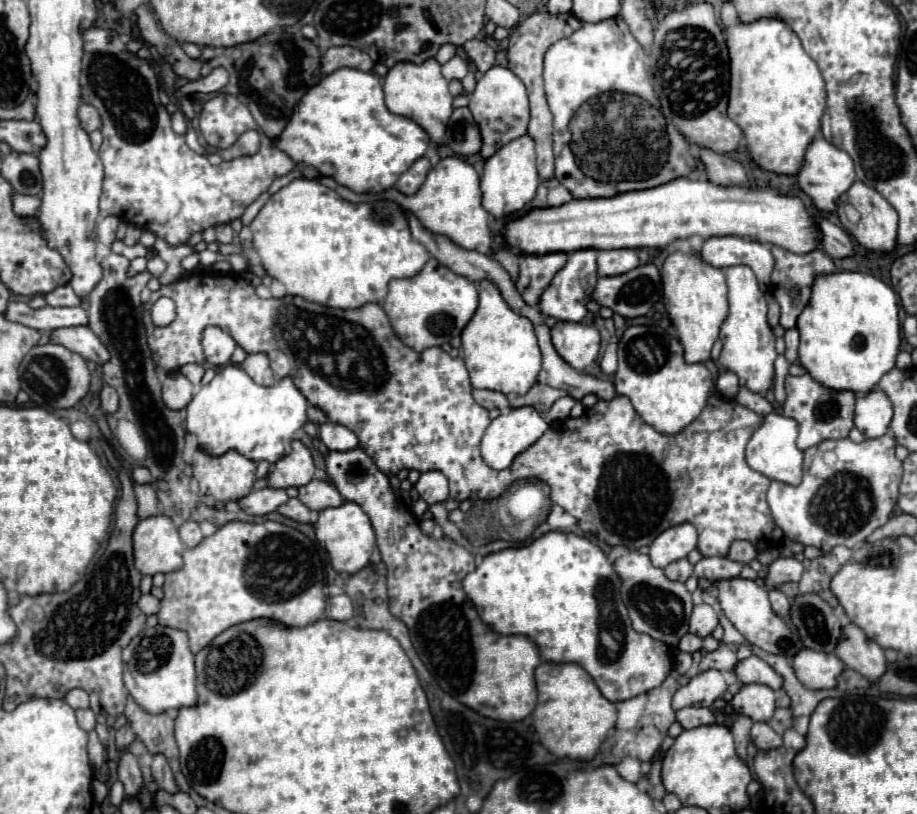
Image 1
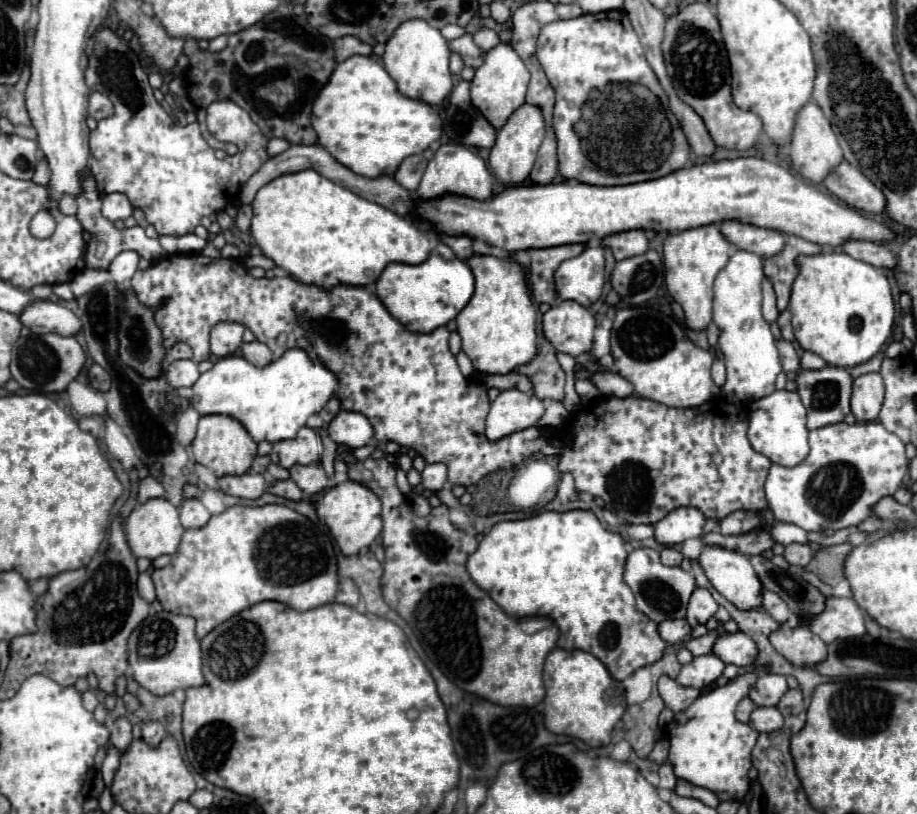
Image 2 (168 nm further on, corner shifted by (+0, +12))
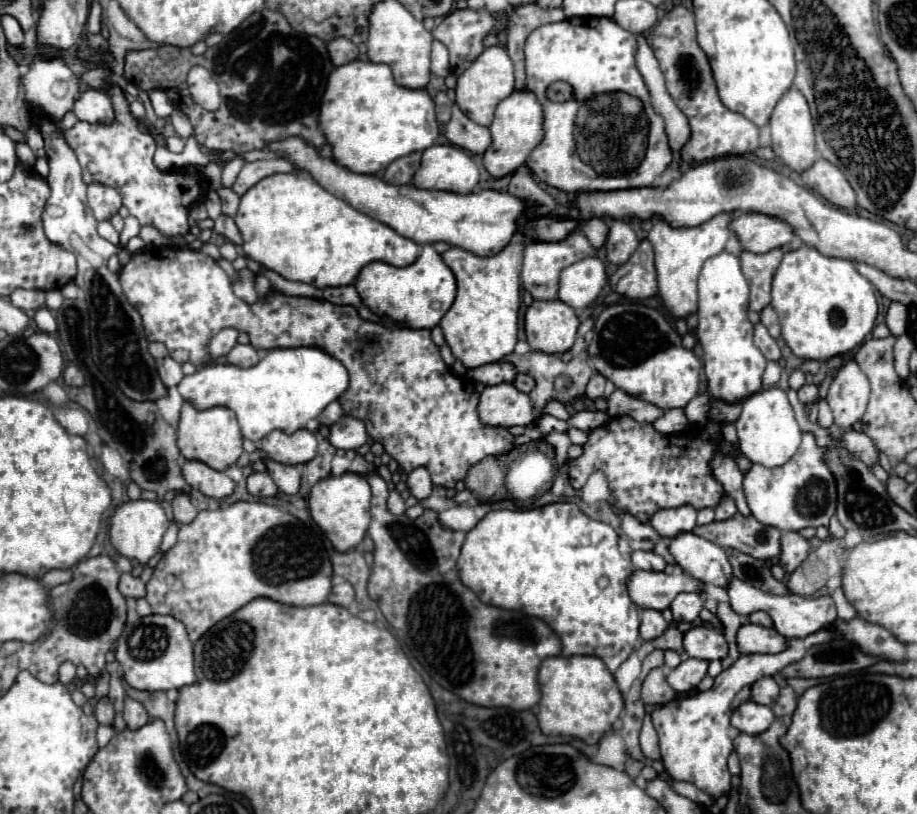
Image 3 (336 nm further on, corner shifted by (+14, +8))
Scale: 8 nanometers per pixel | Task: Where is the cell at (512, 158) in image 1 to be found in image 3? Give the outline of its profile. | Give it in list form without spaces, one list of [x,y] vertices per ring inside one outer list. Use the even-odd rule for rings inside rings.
[[[521,89],[521,91],[513,91],[507,99],[503,99],[497,105],[495,111],[495,119],[489,125],[489,131],[493,135],[493,145],[485,151],[483,155],[483,163],[485,169],[493,175],[493,177],[505,177],[509,173],[513,173],[517,167],[521,167],[529,153],[541,143],[545,131],[543,131],[543,111],[541,111],[541,103],[539,99],[533,95],[533,91],[529,89]]]

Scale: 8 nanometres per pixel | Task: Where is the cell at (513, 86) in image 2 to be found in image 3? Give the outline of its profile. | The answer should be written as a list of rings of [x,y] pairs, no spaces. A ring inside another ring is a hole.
[[[487,47],[475,61],[473,65],[461,73],[457,77],[457,105],[461,107],[461,111],[465,111],[465,115],[469,115],[469,119],[473,119],[479,125],[491,125],[493,115],[495,115],[495,107],[501,99],[509,97],[515,89],[515,75],[513,75],[513,63],[507,55],[507,51],[503,47]]]

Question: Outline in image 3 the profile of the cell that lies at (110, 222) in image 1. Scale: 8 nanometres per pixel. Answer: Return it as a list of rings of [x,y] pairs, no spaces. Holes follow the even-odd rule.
[[[101,183],[87,185],[87,199],[97,221],[111,219],[121,207],[121,195],[113,187]]]

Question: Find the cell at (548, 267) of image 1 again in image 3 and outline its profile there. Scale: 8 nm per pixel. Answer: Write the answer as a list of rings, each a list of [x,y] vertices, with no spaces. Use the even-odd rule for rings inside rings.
[[[575,229],[573,233],[569,233],[563,241],[529,241],[525,247],[525,259],[523,259],[523,269],[521,269],[521,285],[523,289],[527,289],[533,299],[557,299],[557,291],[559,291],[559,275],[565,267],[585,259],[585,257],[593,257],[597,255],[597,249],[589,243],[589,239],[583,235],[581,229]]]

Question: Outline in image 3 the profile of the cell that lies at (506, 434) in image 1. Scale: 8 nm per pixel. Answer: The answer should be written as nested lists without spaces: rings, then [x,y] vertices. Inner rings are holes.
[[[499,383],[483,389],[479,401],[479,419],[485,425],[525,427],[535,419],[535,411],[527,393],[519,391],[513,383]]]

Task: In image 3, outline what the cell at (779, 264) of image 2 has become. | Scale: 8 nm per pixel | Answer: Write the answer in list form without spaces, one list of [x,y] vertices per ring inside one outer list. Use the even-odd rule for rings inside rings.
[[[773,249],[769,253],[761,253],[761,255],[741,251],[739,259],[741,259],[741,271],[751,287],[749,309],[759,313],[765,305],[771,303],[771,281],[773,281],[775,269],[779,267],[779,263],[783,259],[783,251]]]

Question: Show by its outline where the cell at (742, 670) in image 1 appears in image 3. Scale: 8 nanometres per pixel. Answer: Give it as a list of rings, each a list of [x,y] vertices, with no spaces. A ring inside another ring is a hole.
[[[691,627],[683,633],[683,649],[697,659],[723,659],[727,655],[727,641],[715,627]]]

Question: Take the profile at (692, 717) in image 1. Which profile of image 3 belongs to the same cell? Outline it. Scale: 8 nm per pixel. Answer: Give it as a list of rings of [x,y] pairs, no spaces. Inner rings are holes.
[[[655,667],[653,671],[649,671],[649,675],[643,681],[641,687],[641,699],[647,705],[667,705],[669,701],[675,699],[675,691],[673,687],[669,687],[667,679],[665,679],[665,671],[661,667]]]

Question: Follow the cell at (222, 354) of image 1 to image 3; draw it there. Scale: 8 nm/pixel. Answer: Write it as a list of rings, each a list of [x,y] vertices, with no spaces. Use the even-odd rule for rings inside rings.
[[[223,329],[209,341],[209,353],[211,357],[225,357],[235,345],[237,345],[239,331],[237,329]]]

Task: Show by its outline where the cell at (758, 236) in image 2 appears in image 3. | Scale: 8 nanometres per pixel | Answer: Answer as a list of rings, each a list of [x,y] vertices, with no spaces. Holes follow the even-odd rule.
[[[741,213],[733,217],[731,229],[741,239],[743,249],[751,253],[767,253],[795,239],[793,227],[787,221],[763,213]]]

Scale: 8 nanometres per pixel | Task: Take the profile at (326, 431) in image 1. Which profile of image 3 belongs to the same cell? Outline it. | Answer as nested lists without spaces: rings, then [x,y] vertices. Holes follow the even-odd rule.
[[[351,415],[341,417],[341,421],[337,421],[331,427],[331,435],[329,441],[333,447],[337,449],[359,449],[361,445],[367,443],[367,431],[365,425],[361,423],[361,419],[355,419]]]

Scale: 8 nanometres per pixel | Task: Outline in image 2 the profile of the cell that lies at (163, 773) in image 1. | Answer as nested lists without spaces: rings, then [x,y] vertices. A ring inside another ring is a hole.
[[[145,721],[141,725],[143,729],[143,741],[149,745],[149,747],[159,747],[159,743],[167,737],[167,731],[165,731],[165,725],[161,721]]]

